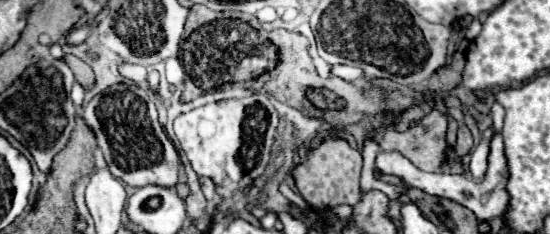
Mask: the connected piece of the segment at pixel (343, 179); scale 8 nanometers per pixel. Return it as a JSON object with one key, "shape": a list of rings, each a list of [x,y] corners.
{"shape":[[[324,138],[318,148],[308,150],[306,160],[292,168],[298,194],[315,209],[333,208],[338,205],[353,207],[360,200],[360,170],[362,154],[352,148],[344,138]]]}

